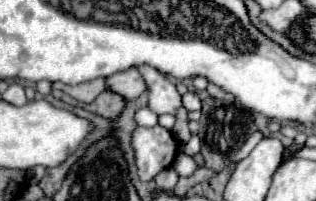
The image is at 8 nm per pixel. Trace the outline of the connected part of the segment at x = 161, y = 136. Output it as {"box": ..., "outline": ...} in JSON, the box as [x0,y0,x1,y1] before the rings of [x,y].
{"box":[133,127,177,181],"outline":[[[137,127],[133,133],[133,149],[141,181],[151,181],[159,171],[167,169],[173,163],[177,155],[177,141],[171,135],[169,155],[169,131],[165,127]]]}

